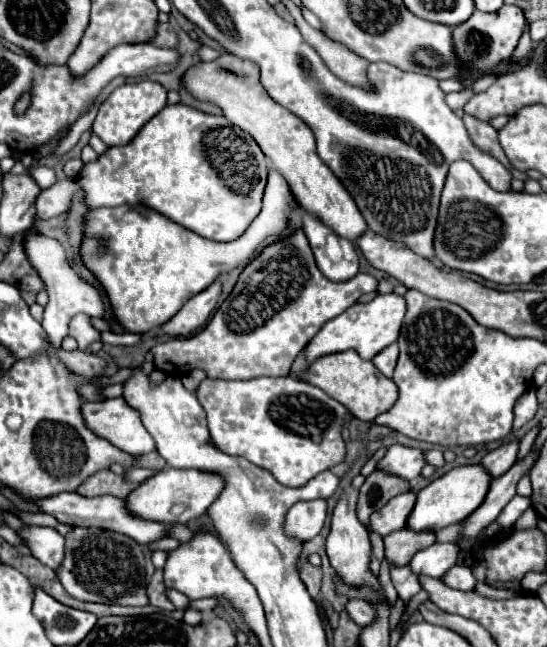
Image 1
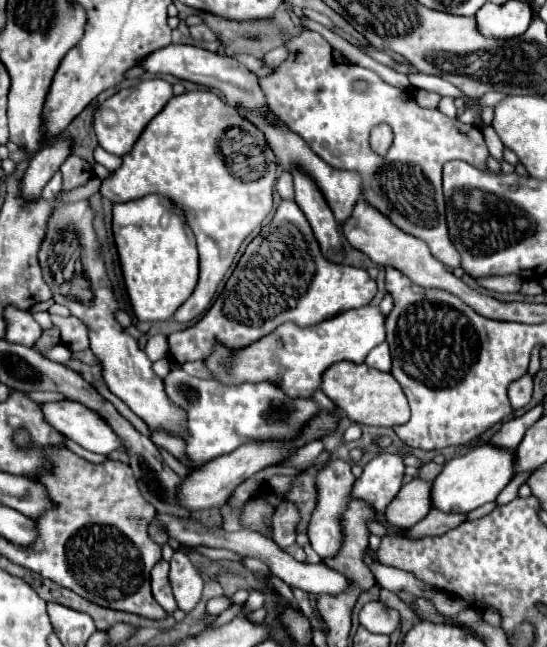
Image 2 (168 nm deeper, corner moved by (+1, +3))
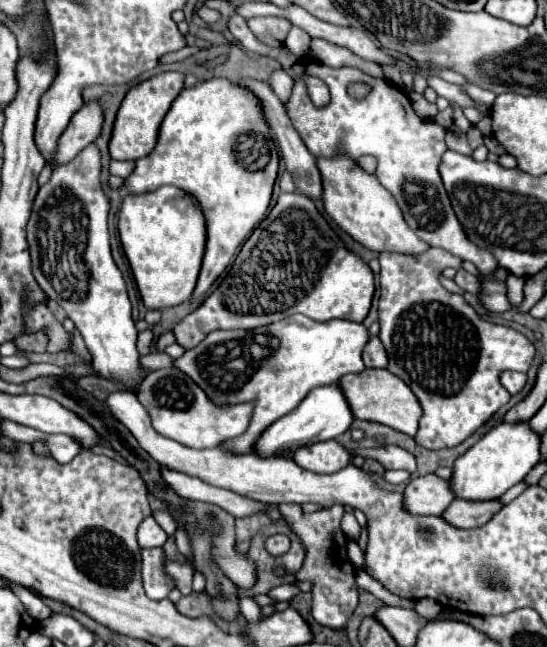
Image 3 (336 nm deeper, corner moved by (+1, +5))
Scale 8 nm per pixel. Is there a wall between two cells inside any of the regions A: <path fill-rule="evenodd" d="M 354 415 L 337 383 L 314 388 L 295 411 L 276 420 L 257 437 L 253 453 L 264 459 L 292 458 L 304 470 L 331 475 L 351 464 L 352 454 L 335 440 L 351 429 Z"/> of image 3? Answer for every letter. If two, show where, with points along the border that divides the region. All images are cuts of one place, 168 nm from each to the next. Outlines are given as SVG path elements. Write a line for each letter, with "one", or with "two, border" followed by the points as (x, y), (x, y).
A: two, border (334, 440), (327, 439), (310, 446), (305, 446), (297, 450), (292, 457)

